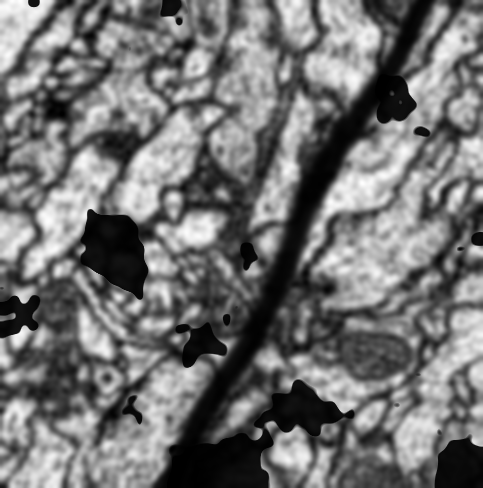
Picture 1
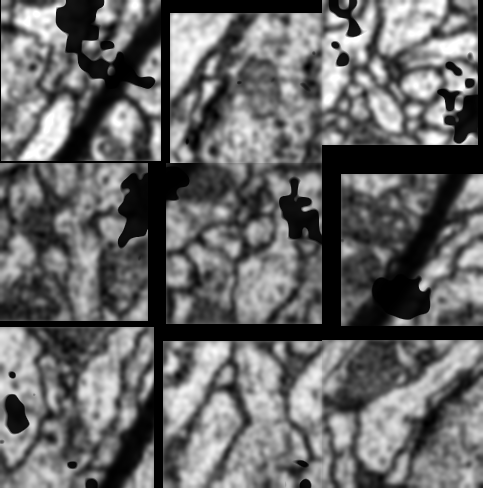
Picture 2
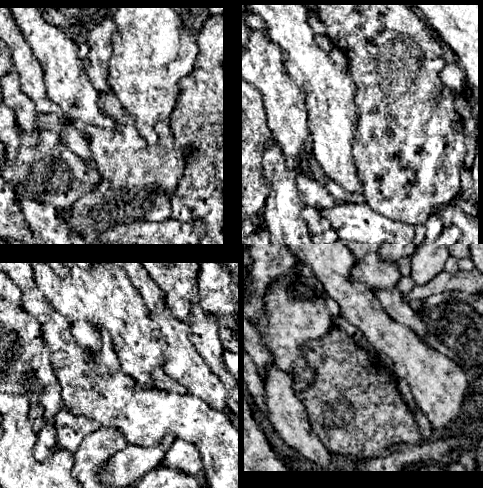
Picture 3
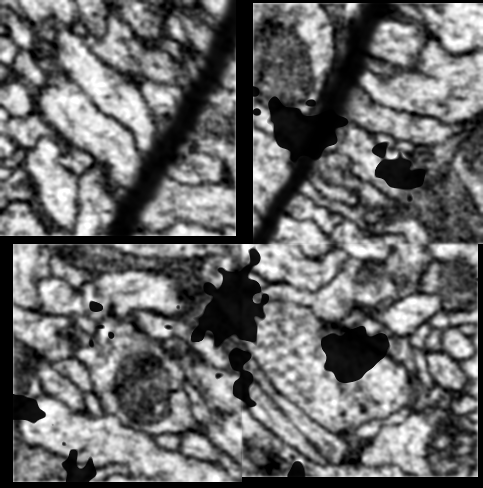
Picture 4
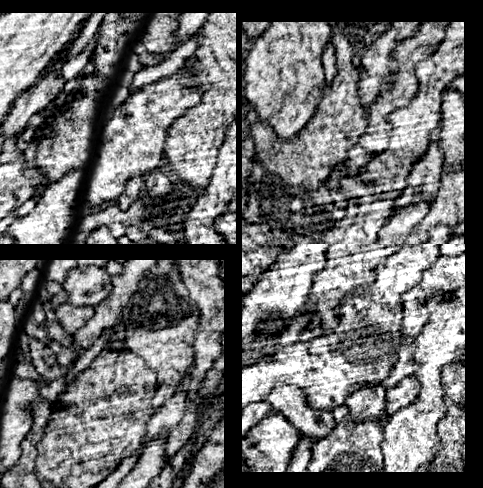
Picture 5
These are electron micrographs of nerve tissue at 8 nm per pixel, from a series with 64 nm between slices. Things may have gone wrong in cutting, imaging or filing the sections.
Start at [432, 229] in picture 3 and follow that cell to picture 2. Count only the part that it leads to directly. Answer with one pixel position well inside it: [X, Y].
[377, 69]

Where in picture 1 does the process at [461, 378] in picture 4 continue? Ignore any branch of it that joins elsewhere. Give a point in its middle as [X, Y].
[151, 327]

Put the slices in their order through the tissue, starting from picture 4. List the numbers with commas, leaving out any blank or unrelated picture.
4, 1, 5, 2, 3

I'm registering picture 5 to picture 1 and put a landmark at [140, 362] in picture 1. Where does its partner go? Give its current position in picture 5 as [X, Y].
[74, 353]

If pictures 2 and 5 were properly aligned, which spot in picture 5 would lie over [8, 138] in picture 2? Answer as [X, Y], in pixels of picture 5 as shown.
[112, 462]

